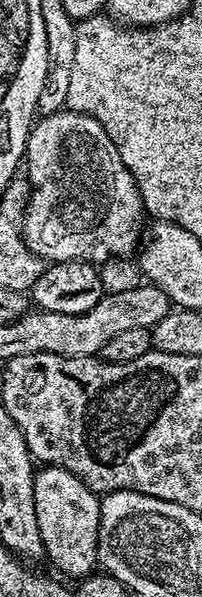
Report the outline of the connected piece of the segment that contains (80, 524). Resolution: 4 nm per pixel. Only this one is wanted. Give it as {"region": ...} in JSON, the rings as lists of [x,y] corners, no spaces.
{"region":[[[44,465],[36,469],[34,511],[38,515],[44,557],[75,579],[89,576],[98,565],[96,544],[100,530],[100,497],[70,470],[60,465]]]}

